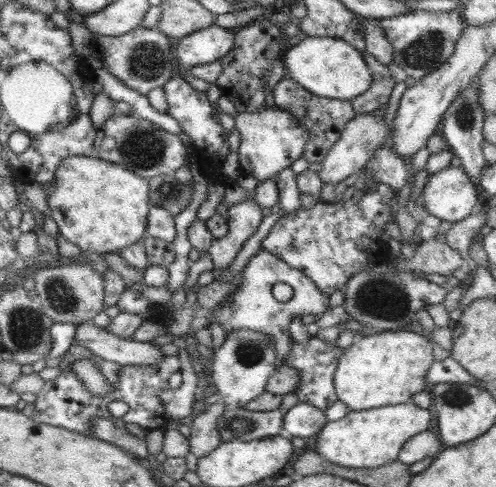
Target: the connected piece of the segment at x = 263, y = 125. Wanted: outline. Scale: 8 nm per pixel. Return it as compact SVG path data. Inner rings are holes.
M264 106L260 112L242 112L235 116L235 128L240 134L240 146L238 150L240 170L242 174L250 174L256 180L262 182L266 179L275 180L280 169L286 169L302 156L308 132L300 126L300 122L286 110L274 106Z

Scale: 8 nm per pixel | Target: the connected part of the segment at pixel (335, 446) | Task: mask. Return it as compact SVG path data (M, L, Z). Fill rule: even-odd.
M414 403L351 411L341 420L328 421L310 446L320 457L334 465L350 469L376 469L395 462L404 443L412 436L427 431L429 423L429 410L419 408Z

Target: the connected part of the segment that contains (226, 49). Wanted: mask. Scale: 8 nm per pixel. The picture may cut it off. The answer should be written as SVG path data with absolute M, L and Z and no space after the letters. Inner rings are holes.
M214 23L177 40L176 57L185 69L214 63L232 51L234 42L234 30Z

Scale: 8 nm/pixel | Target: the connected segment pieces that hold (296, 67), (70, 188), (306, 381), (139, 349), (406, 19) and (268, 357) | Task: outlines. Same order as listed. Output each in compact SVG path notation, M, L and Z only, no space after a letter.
M307 36L296 46L286 46L282 62L286 76L290 76L308 92L324 98L350 101L368 90L372 83L372 72L363 54L342 39Z
M70 156L57 166L53 180L55 187L47 198L50 210L48 215L56 222L59 234L76 244L83 251L83 255L118 252L136 244L146 235L146 218L152 206L149 200L149 179L96 156Z
M310 335L308 341L298 342L290 337L290 353L286 357L285 364L294 368L300 374L300 381L298 381L297 388L293 394L298 396L299 403L305 403L314 406L322 411L329 408L337 402L337 395L335 394L335 387L333 376L338 366L338 360L344 349L338 348L336 341L326 342L316 335Z
M92 321L76 325L74 344L86 348L94 356L121 365L154 365L164 359L160 346L148 341L125 339L94 325Z
M456 10L423 11L402 14L394 18L378 19L378 24L393 47L393 62L402 67L408 76L416 80L424 78L436 67L441 66L454 53L456 42L466 27L465 20Z
M232 329L220 348L214 350L212 383L218 391L215 398L228 407L245 406L265 392L267 380L276 367L276 347L272 337L252 329Z

